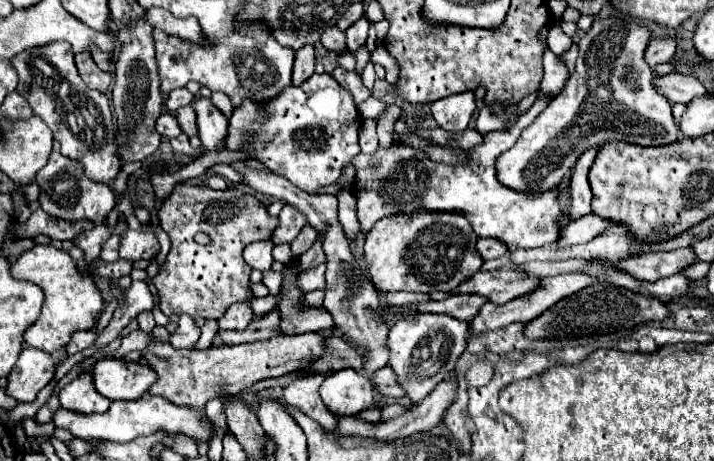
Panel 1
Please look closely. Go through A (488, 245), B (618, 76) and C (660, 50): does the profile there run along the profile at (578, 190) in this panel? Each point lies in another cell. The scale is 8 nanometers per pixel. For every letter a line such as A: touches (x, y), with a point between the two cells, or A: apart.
A: apart
B: touches (580, 156)
C: apart

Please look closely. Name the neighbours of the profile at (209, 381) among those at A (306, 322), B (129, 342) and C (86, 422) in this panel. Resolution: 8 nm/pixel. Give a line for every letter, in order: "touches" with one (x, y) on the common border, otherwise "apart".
A: touches (300, 333)
B: touches (147, 345)
C: touches (173, 403)

